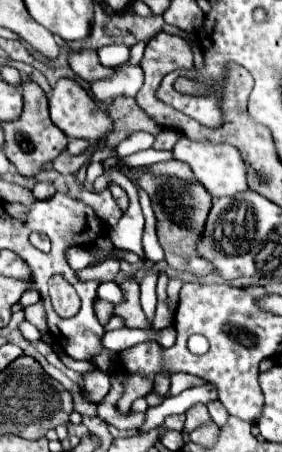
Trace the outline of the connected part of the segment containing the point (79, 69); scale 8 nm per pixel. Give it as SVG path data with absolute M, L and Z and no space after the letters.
M80 51L80 53L70 53L70 67L76 75L80 75L86 81L98 81L98 79L108 79L114 75L114 69L102 67L98 61L96 51Z

